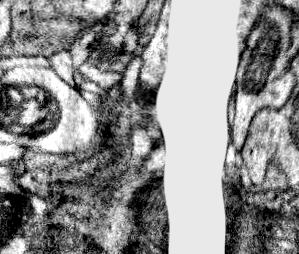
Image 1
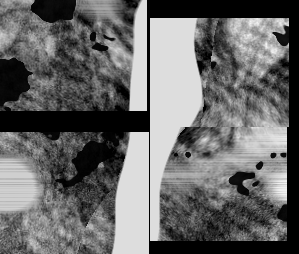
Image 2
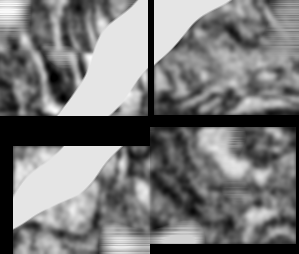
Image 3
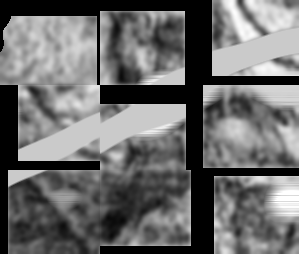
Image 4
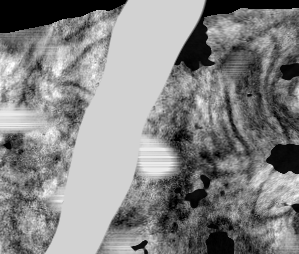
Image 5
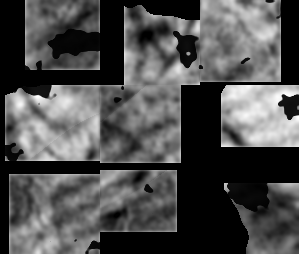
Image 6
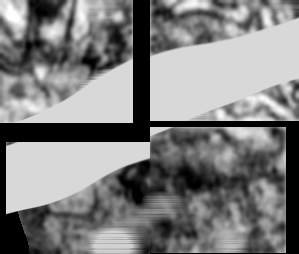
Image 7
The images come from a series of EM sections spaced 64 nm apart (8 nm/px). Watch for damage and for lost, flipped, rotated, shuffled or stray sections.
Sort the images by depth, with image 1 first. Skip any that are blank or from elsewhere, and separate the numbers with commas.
1, 3, 5, 7, 2, 6, 4

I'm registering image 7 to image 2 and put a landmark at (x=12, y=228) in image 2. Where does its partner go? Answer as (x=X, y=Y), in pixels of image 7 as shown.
(x=252, y=227)

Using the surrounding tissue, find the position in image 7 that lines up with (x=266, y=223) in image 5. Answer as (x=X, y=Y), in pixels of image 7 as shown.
(x=65, y=222)

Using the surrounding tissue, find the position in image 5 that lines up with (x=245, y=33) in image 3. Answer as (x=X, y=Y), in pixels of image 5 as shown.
(x=72, y=38)

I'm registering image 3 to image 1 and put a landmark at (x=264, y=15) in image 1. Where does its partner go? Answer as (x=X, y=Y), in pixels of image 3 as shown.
(x=79, y=5)

